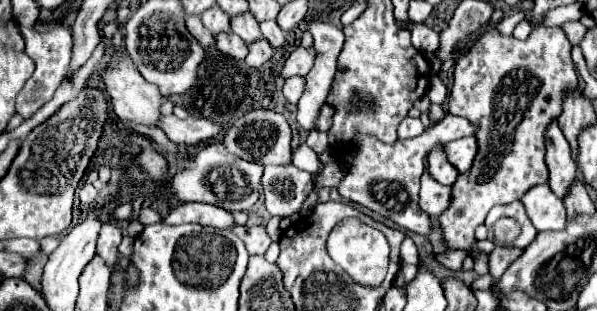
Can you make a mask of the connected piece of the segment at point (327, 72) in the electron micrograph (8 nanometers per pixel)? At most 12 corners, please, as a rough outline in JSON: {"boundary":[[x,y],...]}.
{"boundary":[[313,22],[317,50],[297,104],[297,122],[315,128],[345,42],[333,24]]}

